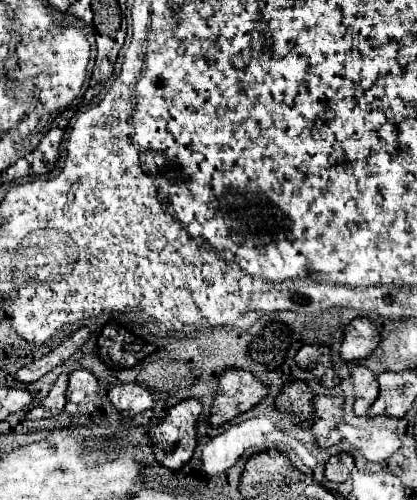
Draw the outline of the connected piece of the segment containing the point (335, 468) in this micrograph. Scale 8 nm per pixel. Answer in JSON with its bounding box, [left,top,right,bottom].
[325,452,355,482]

